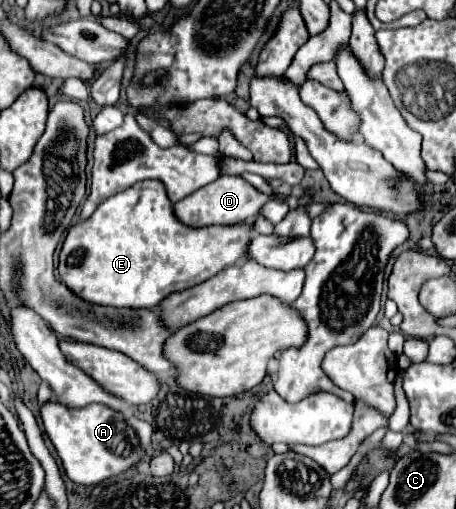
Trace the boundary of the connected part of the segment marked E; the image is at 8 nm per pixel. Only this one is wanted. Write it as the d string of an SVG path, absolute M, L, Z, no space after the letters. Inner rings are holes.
M143 180L131 188L105 200L91 220L75 224L65 238L59 256L59 274L69 288L83 300L115 308L153 308L163 302L163 298L173 292L183 292L199 282L209 280L223 268L247 258L247 244L255 230L253 222L231 224L231 226L205 226L191 228L185 226L173 212L171 200L167 200L167 190L159 180Z

